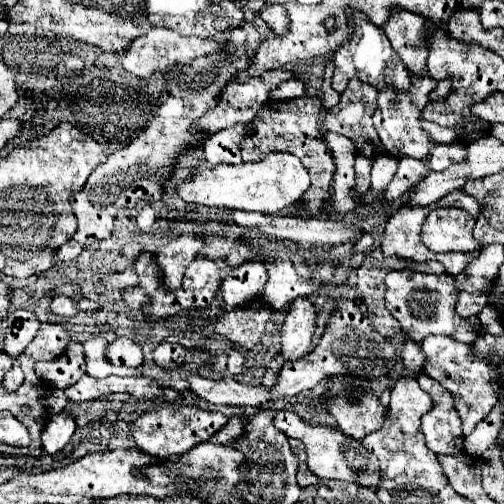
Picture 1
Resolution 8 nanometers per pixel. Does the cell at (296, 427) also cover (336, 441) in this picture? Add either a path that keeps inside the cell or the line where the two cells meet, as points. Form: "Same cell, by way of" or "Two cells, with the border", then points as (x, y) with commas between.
Same cell, by way of (316, 435)

